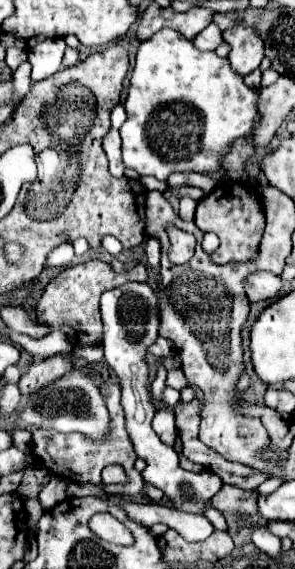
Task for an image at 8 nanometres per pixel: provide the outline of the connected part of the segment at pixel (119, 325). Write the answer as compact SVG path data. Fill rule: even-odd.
M127 282L101 296L101 316L103 316L101 346L105 350L105 360L109 368L119 376L119 384L123 390L121 404L127 418L127 432L131 436L131 442L139 458L147 460L147 468L141 472L141 476L145 478L145 482L163 490L171 508L177 508L181 512L203 514L211 506L211 498L219 492L223 482L219 480L217 474L209 474L209 472L195 474L179 468L177 452L165 446L151 428L155 410L147 390L149 384L147 384L145 354L147 354L147 346L151 346L157 340L157 326L159 326L157 296L143 282Z

